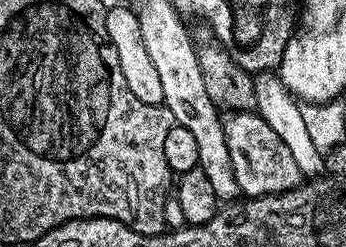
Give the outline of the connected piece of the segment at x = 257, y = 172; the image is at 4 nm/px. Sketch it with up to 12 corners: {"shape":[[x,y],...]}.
{"shape":[[259,114],[223,128],[244,196],[280,195],[304,182],[285,141]]}

